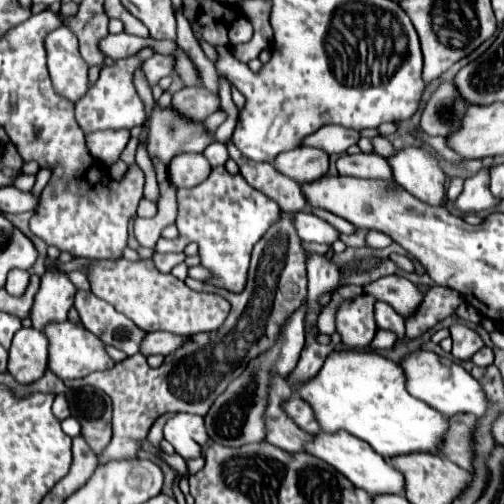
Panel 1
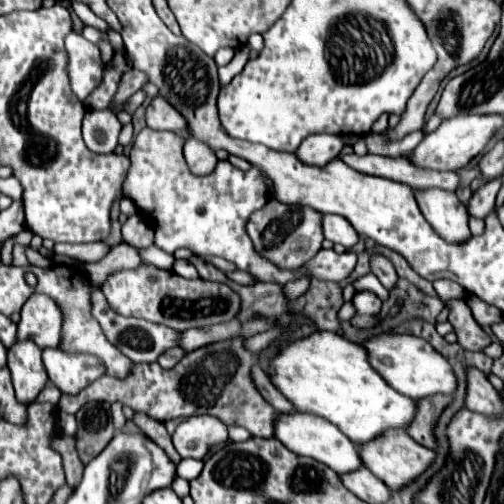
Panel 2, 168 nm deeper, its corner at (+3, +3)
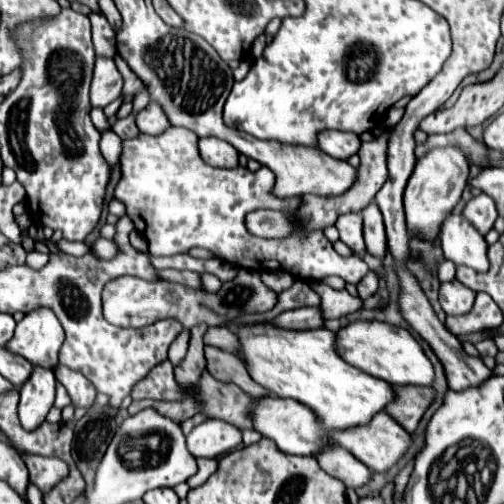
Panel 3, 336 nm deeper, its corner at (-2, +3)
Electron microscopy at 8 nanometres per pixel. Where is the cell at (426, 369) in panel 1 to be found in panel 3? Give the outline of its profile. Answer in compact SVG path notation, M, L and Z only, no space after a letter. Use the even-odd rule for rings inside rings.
M355 321L339 329L337 337L339 337L339 353L343 353L345 361L351 361L351 365L395 387L401 385L429 387L435 381L435 369L429 357L425 355L421 343L403 327L393 327L381 321Z

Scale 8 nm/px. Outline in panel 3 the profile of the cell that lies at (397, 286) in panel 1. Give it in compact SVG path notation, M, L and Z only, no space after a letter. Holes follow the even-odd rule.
M371 203L369 209L365 209L361 215L363 215L363 233L365 233L367 251L373 257L385 259L385 255L387 255L387 235L385 235L385 225L383 225L383 217L379 213L379 207L375 203Z

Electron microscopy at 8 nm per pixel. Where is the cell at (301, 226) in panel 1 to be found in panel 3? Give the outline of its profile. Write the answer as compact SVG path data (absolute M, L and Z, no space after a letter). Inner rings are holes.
M349 213L337 219L335 227L339 229L341 241L353 249L353 253L365 251L365 241L363 241L363 217L359 213Z

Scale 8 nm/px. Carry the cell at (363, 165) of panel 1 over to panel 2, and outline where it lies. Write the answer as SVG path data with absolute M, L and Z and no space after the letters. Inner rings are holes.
M352 151L342 155L342 161L350 165L352 169L366 173L366 175L376 175L376 177L386 177L394 181L402 181L410 185L412 189L422 189L422 187L440 187L440 189L450 189L456 191L460 185L460 175L458 173L440 173L440 171L430 171L430 169L420 169L406 161L404 157L384 157L384 155L356 155Z

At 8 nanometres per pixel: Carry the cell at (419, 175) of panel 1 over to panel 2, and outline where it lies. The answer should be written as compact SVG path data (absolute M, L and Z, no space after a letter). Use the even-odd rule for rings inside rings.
M416 189L414 195L426 221L446 243L460 245L470 239L468 213L456 193L444 189Z

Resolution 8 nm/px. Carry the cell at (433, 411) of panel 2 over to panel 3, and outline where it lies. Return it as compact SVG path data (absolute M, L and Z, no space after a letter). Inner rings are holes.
M395 387L395 393L399 393L399 401L395 401L395 405L391 405L391 409L387 409L387 413L391 417L395 417L395 421L405 431L409 431L413 435L423 413L435 399L435 389L433 387L427 387L427 389L415 389L415 387L399 389L399 387Z

